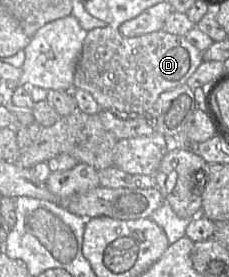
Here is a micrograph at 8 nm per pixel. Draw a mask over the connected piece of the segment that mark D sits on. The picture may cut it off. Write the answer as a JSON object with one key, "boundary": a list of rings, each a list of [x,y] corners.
{"boundary":[[[111,26],[94,28],[87,31],[83,41],[73,89],[90,93],[100,109],[119,117],[144,118],[155,130],[155,103],[160,94],[186,84],[202,62],[202,52],[184,36],[159,30],[124,37]]]}

